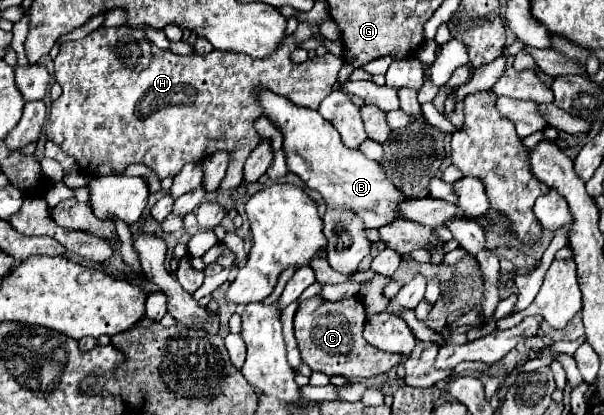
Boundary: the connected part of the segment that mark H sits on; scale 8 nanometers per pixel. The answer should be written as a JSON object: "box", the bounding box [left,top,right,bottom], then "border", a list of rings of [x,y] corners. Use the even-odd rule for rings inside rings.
{"box":[46,25,344,189],"border":[[[126,25],[98,27],[84,39],[60,45],[60,51],[54,59],[54,79],[62,85],[62,95],[50,107],[46,137],[60,145],[64,153],[74,157],[82,173],[88,177],[124,175],[128,165],[142,163],[150,167],[162,181],[166,177],[174,177],[190,161],[202,161],[216,151],[226,151],[230,155],[230,163],[219,188],[234,189],[242,181],[242,165],[246,157],[258,143],[264,141],[254,129],[254,121],[266,115],[258,101],[258,91],[268,89],[290,99],[294,105],[308,109],[318,109],[322,99],[332,91],[344,63],[340,57],[324,53],[300,65],[290,61],[290,51],[304,39],[312,37],[316,31],[318,29],[310,25],[298,25],[298,31],[286,37],[272,55],[252,59],[242,53],[218,51],[182,57],[174,55],[172,51],[158,49],[140,29],[130,29]]]}

